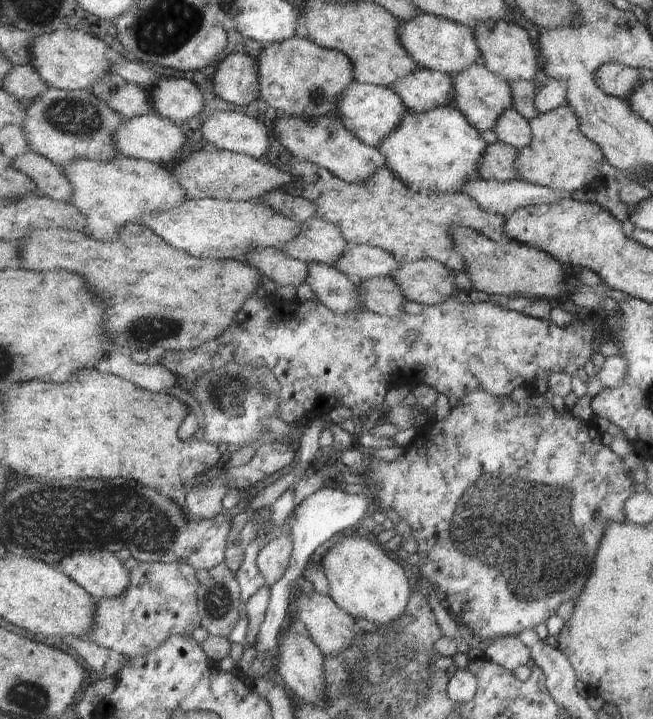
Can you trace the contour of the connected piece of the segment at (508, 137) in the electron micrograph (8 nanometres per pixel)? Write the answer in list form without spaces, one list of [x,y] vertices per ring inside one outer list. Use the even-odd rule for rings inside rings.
[[[515,109],[504,110],[493,132],[497,140],[518,149],[525,148],[533,138],[530,122]]]

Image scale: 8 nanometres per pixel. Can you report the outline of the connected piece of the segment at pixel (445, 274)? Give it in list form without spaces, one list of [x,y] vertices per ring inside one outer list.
[[[433,259],[404,262],[395,271],[394,278],[405,299],[421,305],[438,305],[453,297],[457,290],[455,278],[449,268]]]

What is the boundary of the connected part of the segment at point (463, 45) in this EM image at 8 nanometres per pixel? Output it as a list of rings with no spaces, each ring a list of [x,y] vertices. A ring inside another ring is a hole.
[[[419,12],[416,17],[403,22],[399,34],[403,46],[415,59],[415,62],[419,62],[419,66],[424,69],[433,69],[455,76],[462,70],[481,62],[482,53],[473,28],[463,26],[451,19]]]

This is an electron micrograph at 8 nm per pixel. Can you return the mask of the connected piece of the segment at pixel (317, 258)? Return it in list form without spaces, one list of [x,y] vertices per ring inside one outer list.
[[[311,217],[300,224],[300,236],[280,250],[291,258],[310,263],[335,264],[349,245],[339,227],[325,219]]]

